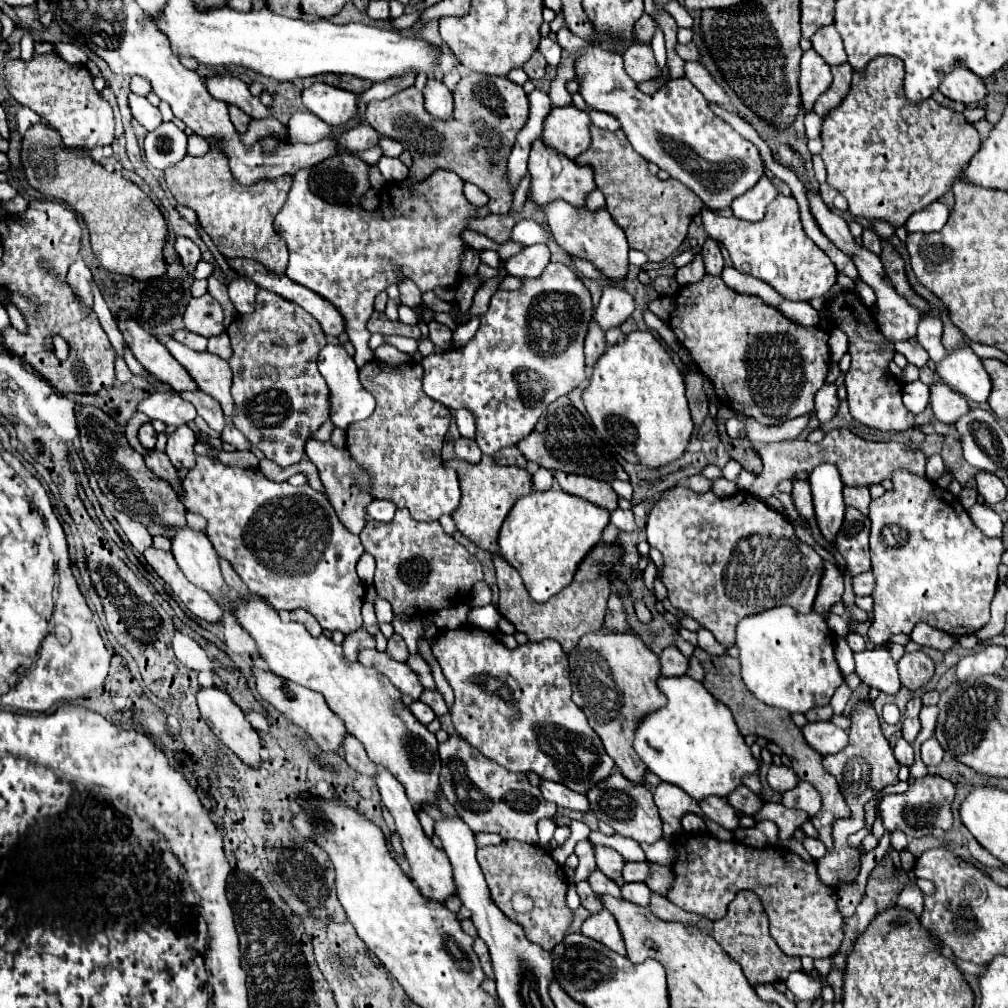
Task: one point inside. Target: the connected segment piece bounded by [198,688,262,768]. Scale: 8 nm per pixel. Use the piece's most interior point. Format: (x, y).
(226, 720)

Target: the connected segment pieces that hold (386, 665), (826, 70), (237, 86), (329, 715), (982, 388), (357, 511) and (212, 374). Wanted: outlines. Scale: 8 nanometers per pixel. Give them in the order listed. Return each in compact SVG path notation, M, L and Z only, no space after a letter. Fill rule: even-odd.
M362 650L358 660L364 666L372 666L376 668L380 674L388 676L394 686L402 692L402 694L410 694L414 700L420 698L420 694L424 692L424 686L420 684L418 676L410 670L408 664L396 662L394 658L390 658L386 652L378 652L378 650Z
M814 50L804 52L800 62L800 92L804 112L812 112L816 98L824 94L830 84L832 84L830 66L826 66L824 60Z
M214 74L212 78L206 80L206 88L214 98L218 98L218 100L222 100L226 104L234 104L234 106L242 108L252 118L260 120L260 118L270 116L270 110L266 106L262 106L262 102L256 96L252 96L248 86L236 76Z
M254 668L254 676L256 676L256 684L258 684L258 692L264 700L268 700L276 710L280 710L286 718L290 718L296 726L300 726L304 732L310 734L310 738L324 750L324 752L338 752L340 746L344 746L344 736L348 734L346 732L346 726L344 722L340 722L340 716L336 716L324 696L320 692L312 692L310 688L304 688L304 686L298 686L290 680L284 680L272 672L266 672L266 670L260 670L260 668Z
M970 348L956 350L938 362L938 376L964 398L978 404L988 402L992 380L984 370L982 360Z
M308 440L306 442L306 454L318 468L324 492L328 500L332 502L340 522L348 528L352 534L360 534L362 528L366 526L366 506L372 502L370 494L370 474L358 466L358 462L348 454L346 448L336 448L330 440L320 442L320 440Z
M172 338L166 342L166 348L188 370L198 388L222 404L226 418L230 418L234 414L234 402L230 396L230 386L232 386L230 364L218 358L216 354L188 350L184 344Z

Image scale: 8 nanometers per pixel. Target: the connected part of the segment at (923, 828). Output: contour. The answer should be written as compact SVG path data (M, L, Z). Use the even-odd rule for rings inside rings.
M922 776L902 794L888 794L882 800L882 822L888 832L902 830L910 840L928 836L934 830L950 830L952 828L952 802L956 796L956 784L944 780L942 776Z

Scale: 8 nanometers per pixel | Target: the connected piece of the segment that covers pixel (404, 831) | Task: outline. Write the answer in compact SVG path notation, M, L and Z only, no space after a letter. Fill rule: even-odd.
M382 766L378 768L378 774L376 774L374 780L378 784L382 802L388 806L388 810L392 812L392 816L396 820L396 832L402 838L406 858L412 866L412 880L418 886L418 890L422 892L422 896L426 900L436 900L436 902L446 902L450 896L456 896L456 884L454 884L454 878L452 878L452 864L448 862L448 856L444 854L444 850L436 848L432 844L432 840L424 834L424 830L422 830L422 826L416 818L416 812L412 808L412 802L404 794L404 786Z

